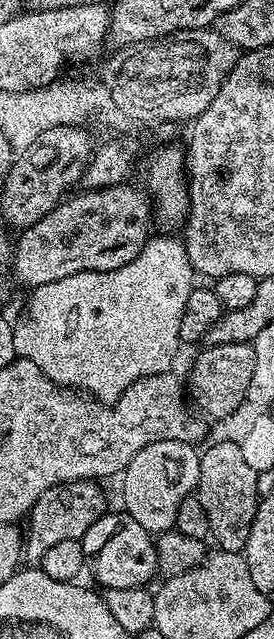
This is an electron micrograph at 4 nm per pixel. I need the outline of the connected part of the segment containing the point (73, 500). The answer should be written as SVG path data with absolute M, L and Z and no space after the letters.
M71 480L69 484L55 484L50 486L34 502L31 512L26 517L26 531L24 532L24 556L29 561L38 562L50 546L67 540L83 541L86 530L98 522L98 518L106 511L104 492L101 485L94 480Z

